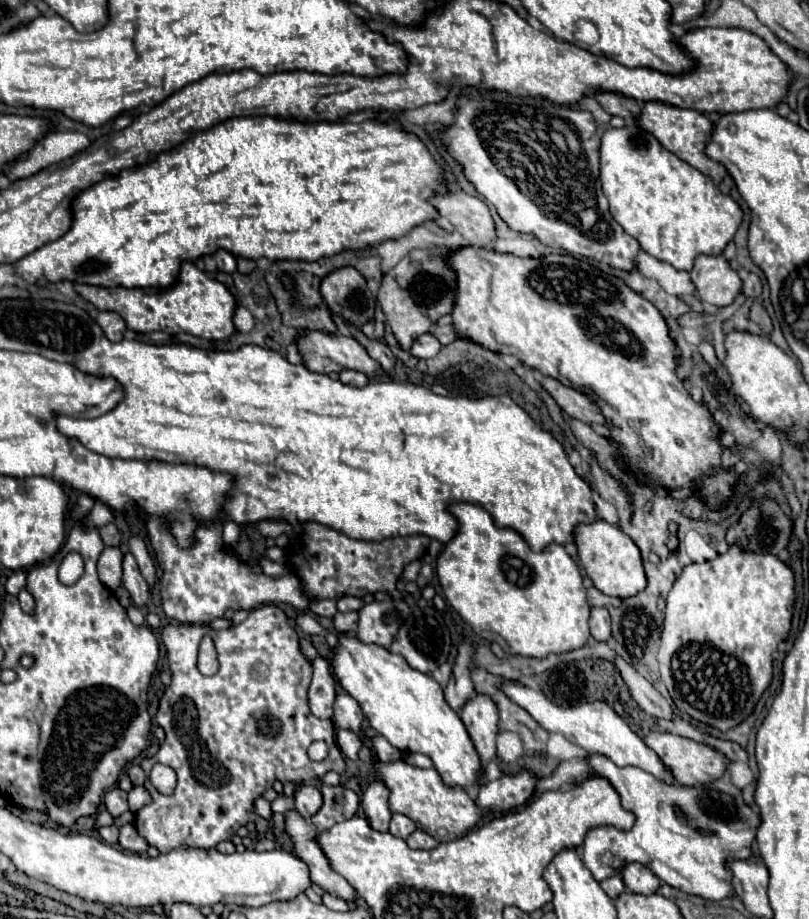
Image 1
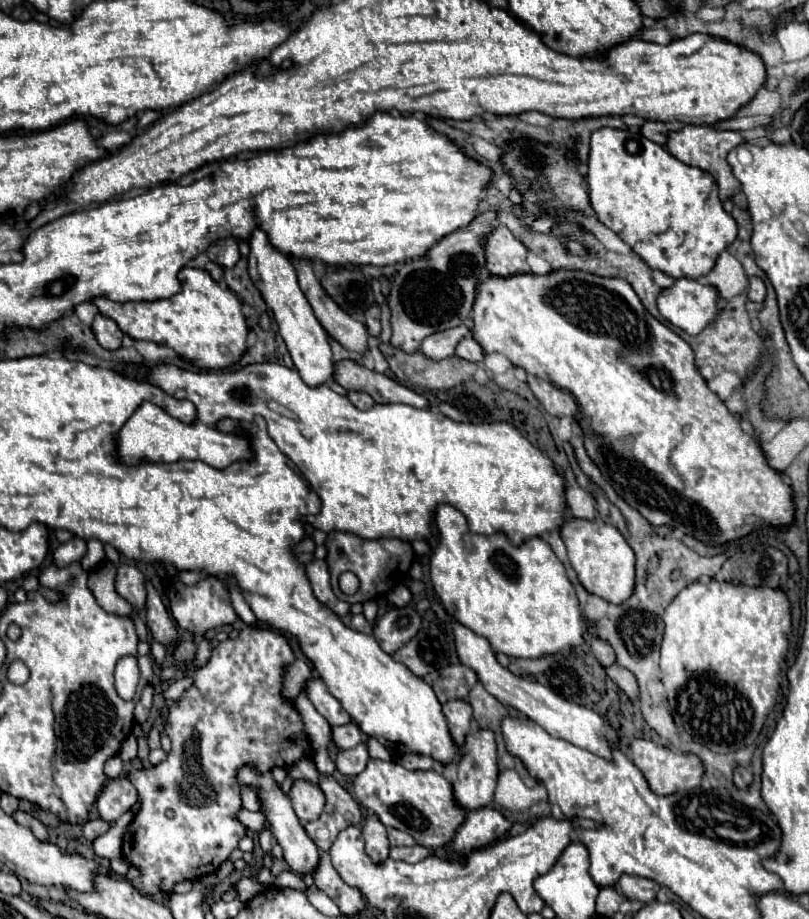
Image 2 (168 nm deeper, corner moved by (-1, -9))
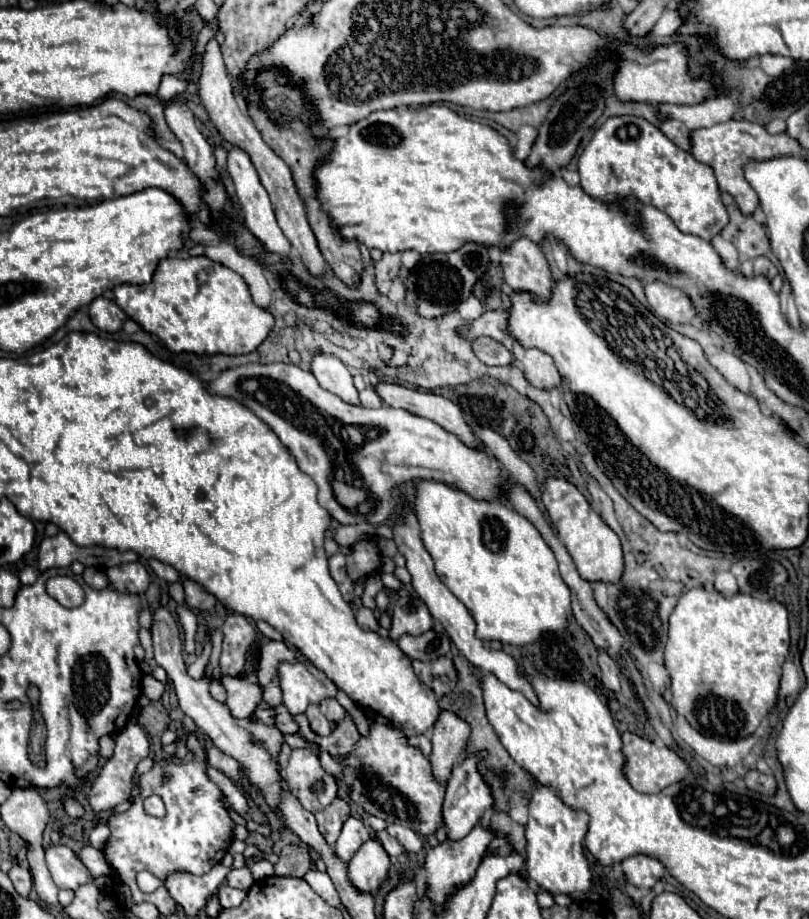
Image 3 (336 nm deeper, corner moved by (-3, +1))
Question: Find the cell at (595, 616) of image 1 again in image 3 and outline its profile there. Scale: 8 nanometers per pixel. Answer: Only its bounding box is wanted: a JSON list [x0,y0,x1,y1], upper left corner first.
[599,651,621,691]

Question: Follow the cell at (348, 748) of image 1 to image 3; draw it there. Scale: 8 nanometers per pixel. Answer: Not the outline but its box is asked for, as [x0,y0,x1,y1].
[319,699,347,723]

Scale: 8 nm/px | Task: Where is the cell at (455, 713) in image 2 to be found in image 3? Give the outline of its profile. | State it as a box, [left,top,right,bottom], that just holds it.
[429,709,471,783]

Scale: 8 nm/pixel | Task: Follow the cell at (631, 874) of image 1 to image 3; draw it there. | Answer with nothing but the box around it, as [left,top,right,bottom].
[621,855,665,889]

